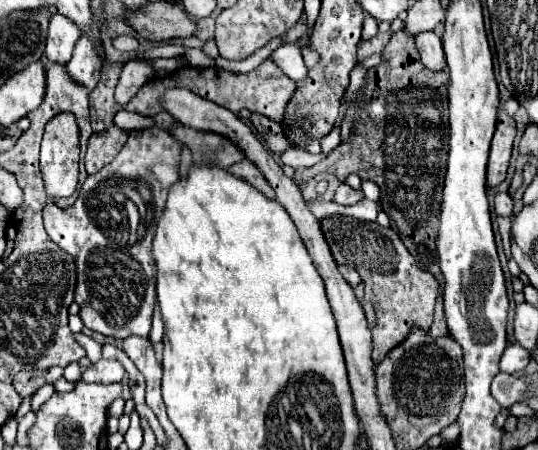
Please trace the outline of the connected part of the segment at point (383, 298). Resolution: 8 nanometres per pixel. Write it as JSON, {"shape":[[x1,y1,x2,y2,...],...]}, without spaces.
{"shape":[[342,216,326,218,320,222,320,226,330,244,334,260,338,264,348,264,354,270,358,270,358,274,364,282,364,302,370,302,374,306,374,312,376,312,376,326,372,328,372,360,374,360,374,364,378,364,394,346,398,346,406,338,412,324,418,324,422,328,432,326,434,302,438,296,438,280,430,272,424,272,416,266,412,254,406,250,400,236,392,228,382,228,378,222,360,222,360,220,342,218]]}

